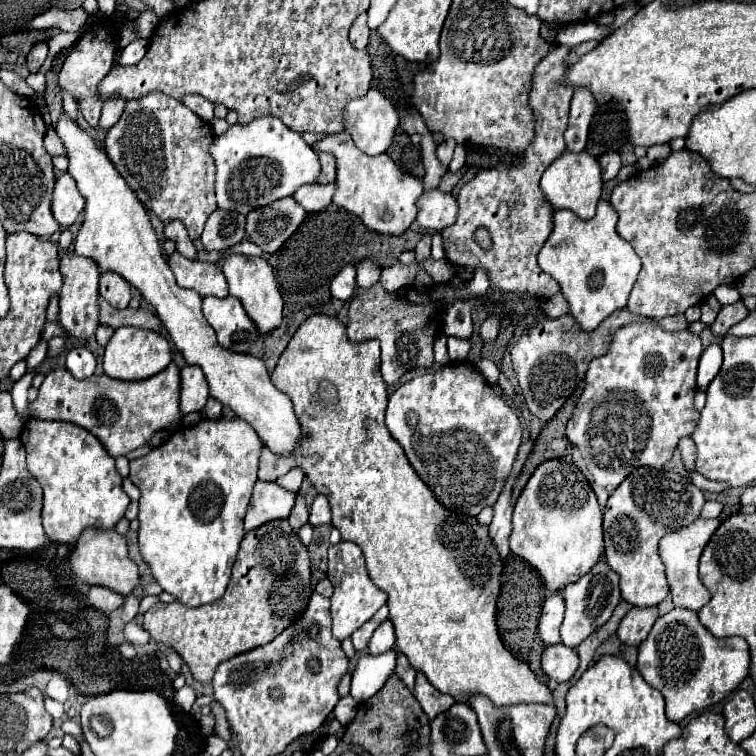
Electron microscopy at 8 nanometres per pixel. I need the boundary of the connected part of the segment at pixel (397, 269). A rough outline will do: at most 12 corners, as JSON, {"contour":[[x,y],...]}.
{"contour":[[418,261],[384,267],[380,283],[396,291],[416,277]]}

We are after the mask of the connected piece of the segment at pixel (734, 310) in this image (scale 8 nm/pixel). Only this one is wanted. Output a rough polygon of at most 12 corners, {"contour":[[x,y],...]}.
{"contour":[[742,301],[724,305],[710,325],[714,335],[724,337],[728,329],[748,317]]}

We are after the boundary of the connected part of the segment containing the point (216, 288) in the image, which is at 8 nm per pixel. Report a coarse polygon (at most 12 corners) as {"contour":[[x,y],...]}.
{"contour":[[178,251],[168,265],[184,289],[228,297],[222,269]]}

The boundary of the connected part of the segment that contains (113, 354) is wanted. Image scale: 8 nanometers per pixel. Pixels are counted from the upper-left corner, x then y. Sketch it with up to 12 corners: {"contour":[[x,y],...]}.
{"contour":[[120,327],[104,351],[104,373],[142,381],[172,361],[168,341]]}

